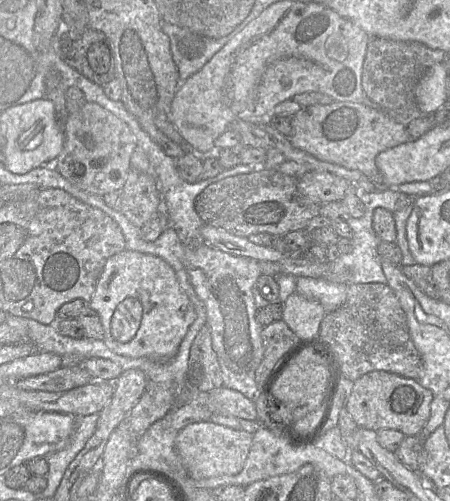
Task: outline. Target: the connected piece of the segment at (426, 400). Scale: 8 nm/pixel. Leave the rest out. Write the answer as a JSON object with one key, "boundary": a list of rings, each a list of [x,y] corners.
{"boundary":[[[371,371],[352,382],[345,407],[360,428],[378,431],[394,429],[404,436],[418,436],[430,416],[434,395],[416,379],[386,371]]]}

